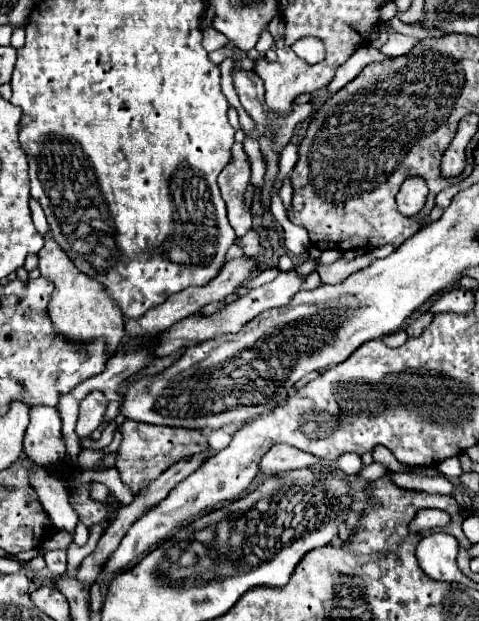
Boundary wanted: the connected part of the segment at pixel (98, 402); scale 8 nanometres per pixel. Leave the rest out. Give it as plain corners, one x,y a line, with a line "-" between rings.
90,392
80,402
80,416
76,424
76,434
80,438
86,438
90,432
94,432
104,418
104,394
102,392

